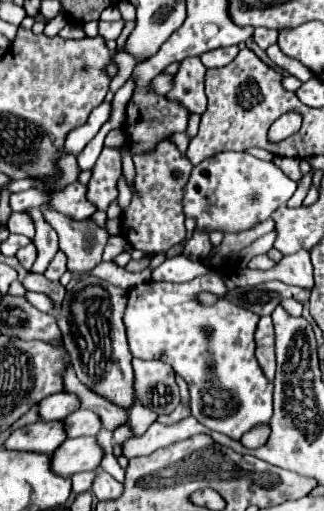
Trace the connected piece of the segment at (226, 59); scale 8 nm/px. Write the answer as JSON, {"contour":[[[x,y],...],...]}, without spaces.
{"contour":[[[232,45],[232,47],[222,47],[222,49],[216,49],[216,51],[208,51],[208,53],[204,53],[200,59],[202,59],[202,63],[206,65],[206,67],[210,67],[210,69],[214,69],[214,67],[224,67],[224,65],[228,65],[236,55],[238,55],[238,47],[236,45]]]}

